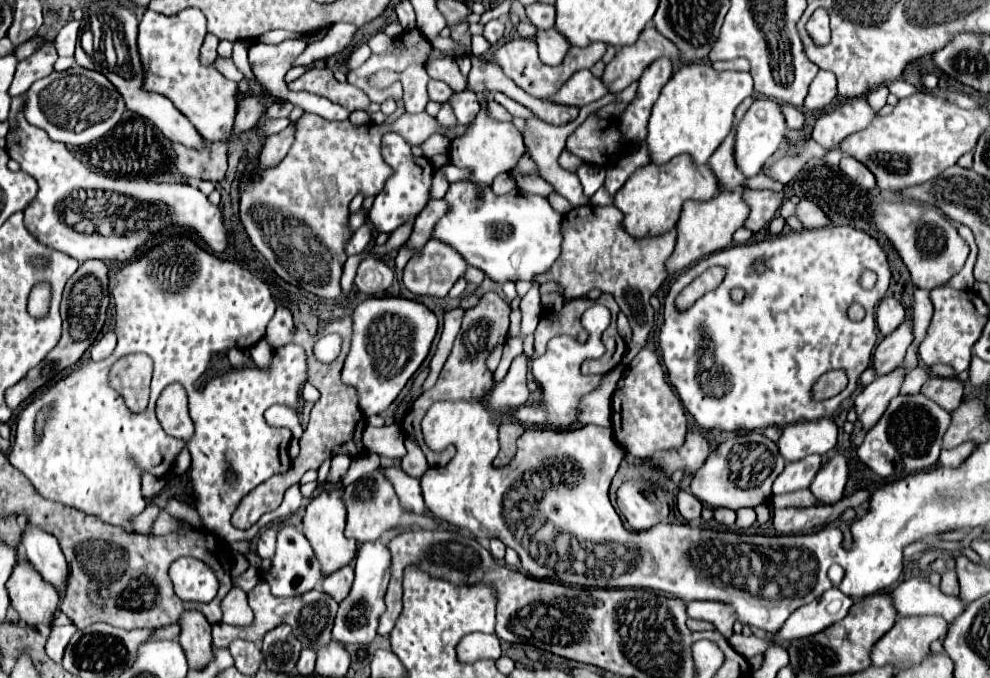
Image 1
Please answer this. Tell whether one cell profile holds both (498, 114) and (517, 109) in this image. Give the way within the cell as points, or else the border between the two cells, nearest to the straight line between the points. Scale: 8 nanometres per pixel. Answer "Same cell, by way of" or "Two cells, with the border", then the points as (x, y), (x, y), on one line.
Two cells, with the border (491, 96), (495, 102), (501, 103), (501, 106), (514, 117)

